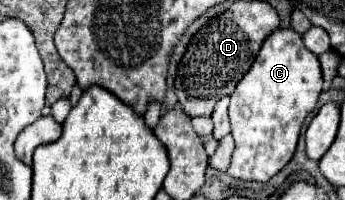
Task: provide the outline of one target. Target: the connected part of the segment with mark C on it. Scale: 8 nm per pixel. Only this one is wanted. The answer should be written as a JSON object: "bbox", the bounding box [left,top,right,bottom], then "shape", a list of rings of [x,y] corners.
{"bbox":[227,28,321,182],"shape":[[[291,28],[273,30],[269,38],[263,42],[253,66],[249,68],[249,72],[243,76],[243,80],[237,84],[235,92],[231,94],[229,118],[233,128],[231,134],[235,138],[235,152],[227,172],[233,178],[249,180],[249,182],[267,182],[271,176],[275,176],[291,160],[305,116],[315,108],[319,94],[321,94],[319,58],[303,46],[303,40],[295,30]]]}

